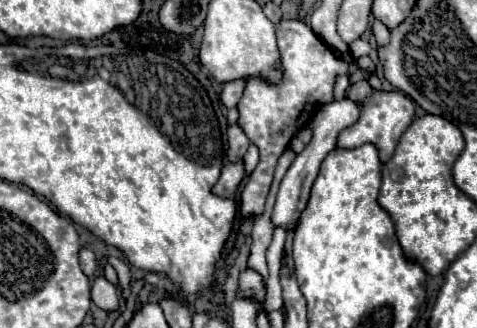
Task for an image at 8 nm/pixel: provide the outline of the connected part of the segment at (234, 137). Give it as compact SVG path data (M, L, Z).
M231 124L227 136L229 136L229 152L227 152L227 156L229 156L231 162L235 162L235 160L243 158L243 154L247 152L249 138L243 134L243 128L239 124Z

